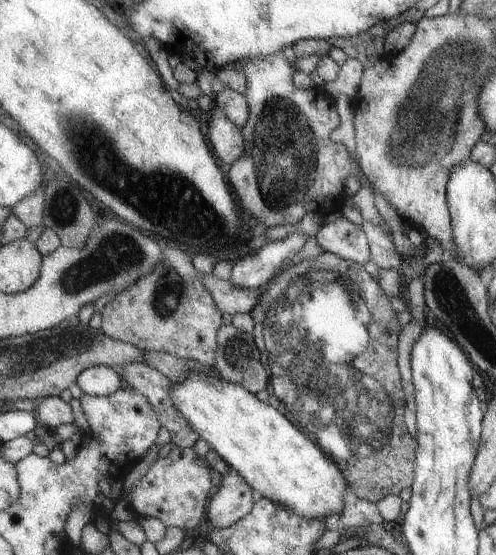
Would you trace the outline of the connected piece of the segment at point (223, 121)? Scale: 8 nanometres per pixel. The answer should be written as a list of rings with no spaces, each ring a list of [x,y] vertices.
[[[213,115],[211,125],[208,125],[208,139],[211,139],[212,148],[226,167],[246,152],[242,130],[230,118]]]

